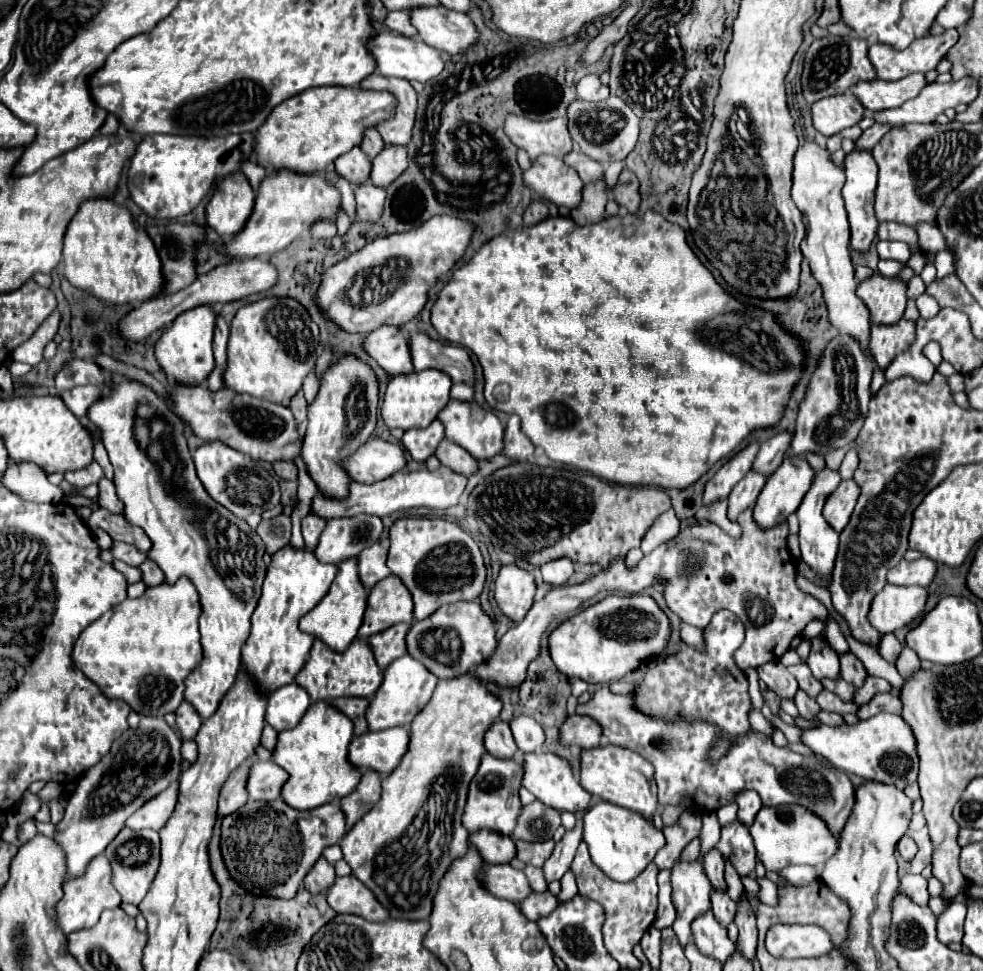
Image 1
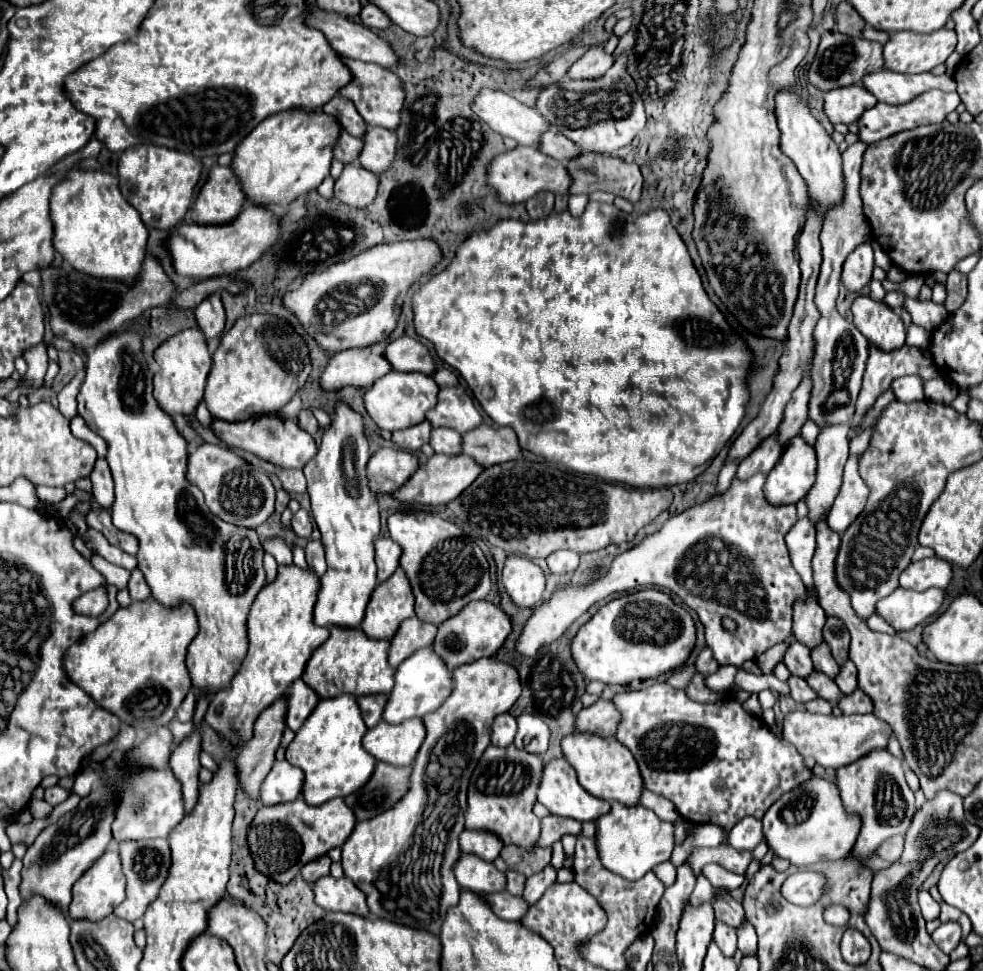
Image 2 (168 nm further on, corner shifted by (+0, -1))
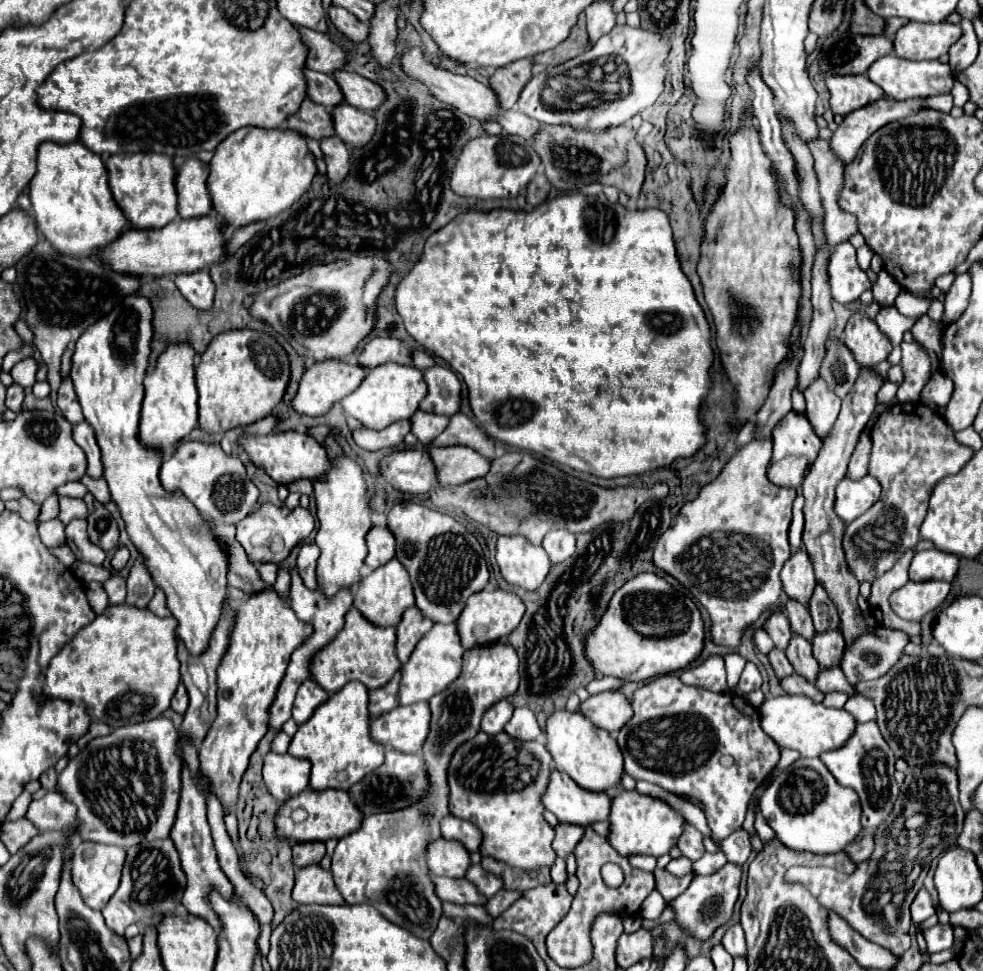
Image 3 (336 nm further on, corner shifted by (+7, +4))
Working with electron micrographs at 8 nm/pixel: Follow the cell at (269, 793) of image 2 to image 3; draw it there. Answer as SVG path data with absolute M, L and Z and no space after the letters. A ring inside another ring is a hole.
M268 752L264 758L264 782L268 792L278 798L278 802L286 802L300 794L308 788L310 766L312 764L306 758Z

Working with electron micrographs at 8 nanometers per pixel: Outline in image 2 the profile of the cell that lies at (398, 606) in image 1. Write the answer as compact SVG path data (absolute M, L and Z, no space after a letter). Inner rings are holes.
M399 567L391 579L375 587L361 629L371 639L391 639L399 623L415 615L413 601L409 579Z

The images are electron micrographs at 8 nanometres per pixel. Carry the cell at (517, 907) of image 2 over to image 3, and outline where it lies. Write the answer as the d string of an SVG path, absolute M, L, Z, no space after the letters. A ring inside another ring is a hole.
M432 872L428 876L434 882L434 890L440 900L448 900L454 904L480 904L480 906L484 904L484 898L476 894L476 888L472 888L466 878L454 880L444 876L434 876Z

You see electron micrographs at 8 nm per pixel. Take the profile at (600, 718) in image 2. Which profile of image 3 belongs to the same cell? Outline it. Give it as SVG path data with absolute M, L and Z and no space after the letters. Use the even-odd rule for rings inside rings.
M602 692L590 696L580 704L580 712L590 718L594 726L606 732L618 732L632 718L630 700L622 692Z

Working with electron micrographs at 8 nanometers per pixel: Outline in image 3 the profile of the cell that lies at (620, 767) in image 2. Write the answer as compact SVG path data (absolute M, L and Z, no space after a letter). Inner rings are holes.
M556 710L550 714L546 720L546 750L552 754L556 770L568 774L586 790L606 792L620 782L620 776L624 772L622 754L616 740L606 730L598 730L580 712Z

